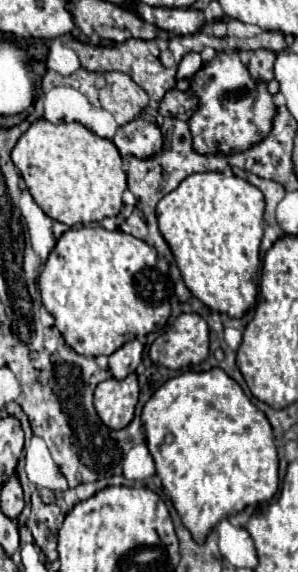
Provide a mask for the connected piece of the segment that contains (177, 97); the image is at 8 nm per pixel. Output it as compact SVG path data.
M168 90L158 106L160 116L172 116L180 120L188 120L192 112L196 110L196 96L188 96L180 90Z

